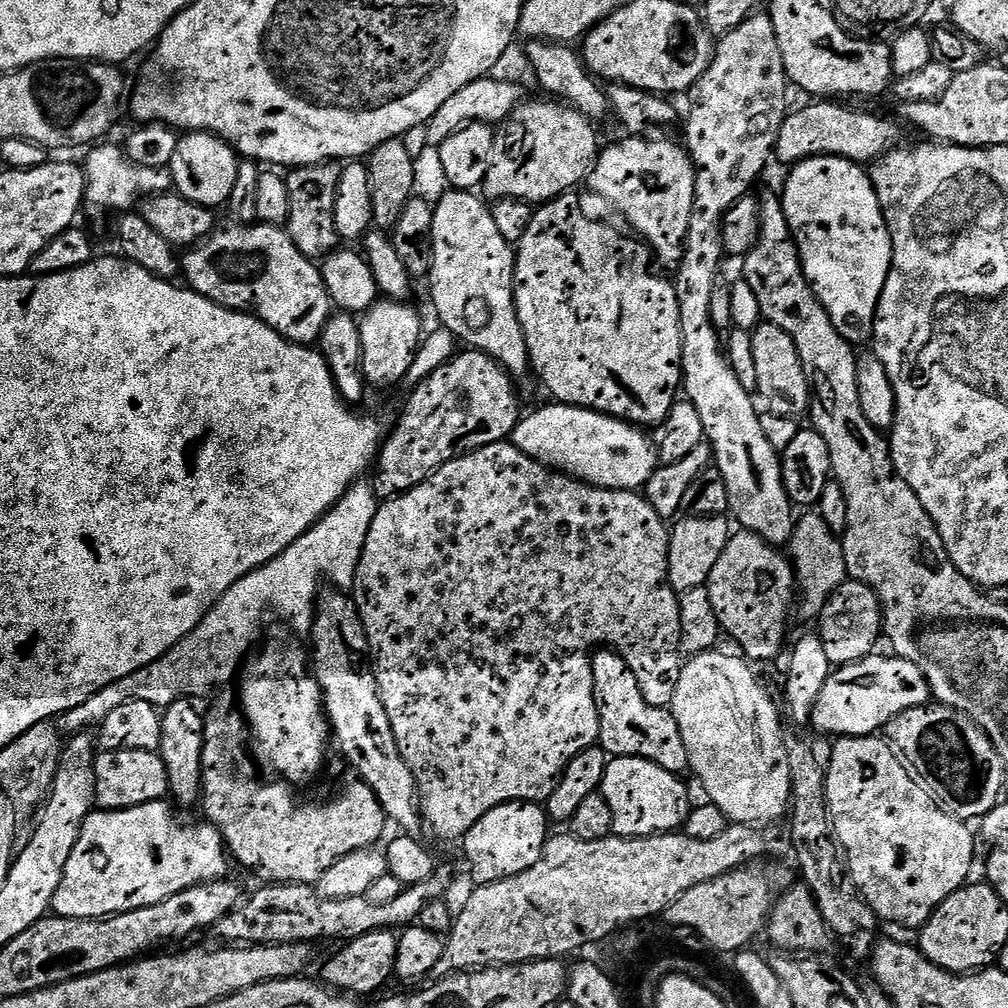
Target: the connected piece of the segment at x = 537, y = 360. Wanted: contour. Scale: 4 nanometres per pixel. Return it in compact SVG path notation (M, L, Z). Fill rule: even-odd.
M576 194L539 205L526 234L514 248L516 313L526 338L531 371L540 375L553 401L602 412L637 426L660 426L682 388L680 303L675 283L652 273L649 249L628 236L584 216Z

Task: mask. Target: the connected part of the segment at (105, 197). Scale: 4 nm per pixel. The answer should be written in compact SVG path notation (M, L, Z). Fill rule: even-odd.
M104 142L93 147L89 151L93 152L89 154L88 161L83 161L82 164L86 177L84 189L84 198L87 201L86 212L89 212L90 215L100 216L103 212L128 214L135 209L132 207L136 203L139 205L145 199L144 192L152 192L148 194L168 194L173 191L172 173L168 168L138 166L128 157L127 151L121 145L119 148L116 144L108 143Z

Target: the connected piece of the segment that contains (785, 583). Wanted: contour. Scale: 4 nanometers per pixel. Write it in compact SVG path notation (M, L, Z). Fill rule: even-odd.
M743 530L729 535L726 550L722 550L722 558L718 558L718 566L710 574L707 582L708 597L714 606L714 614L718 618L723 635L729 636L737 644L739 651L749 661L775 661L776 655L785 651L784 635L788 632L788 611L792 608L792 595L797 595L798 581L794 565L787 555L784 556L779 547L768 544L752 532Z

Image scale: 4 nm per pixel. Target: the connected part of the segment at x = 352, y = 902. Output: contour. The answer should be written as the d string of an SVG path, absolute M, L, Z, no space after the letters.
M438 866L432 874L430 874L430 878L426 878L426 882L418 882L417 884L409 884L407 887L401 891L401 894L398 898L394 898L390 902L386 902L385 904L376 904L373 900L368 899L367 896L355 896L354 898L324 898L321 892L317 892L315 887L310 884L269 884L265 883L263 886L260 886L260 889L257 890L256 893L253 894L252 897L241 899L240 903L236 905L235 908L231 908L226 915L224 915L218 923L214 926L214 933L216 932L217 941L223 942L228 946L251 946L254 944L307 944L309 946L315 945L315 940L340 940L336 942L347 942L353 940L354 938L358 938L362 934L370 934L374 930L382 930L383 928L390 928L393 930L399 929L401 926L411 925L413 922L419 921L420 915L422 914L422 906L426 906L430 902L434 902L435 900L447 897L449 894L448 887L452 884L452 872L448 868L444 868L444 866Z

